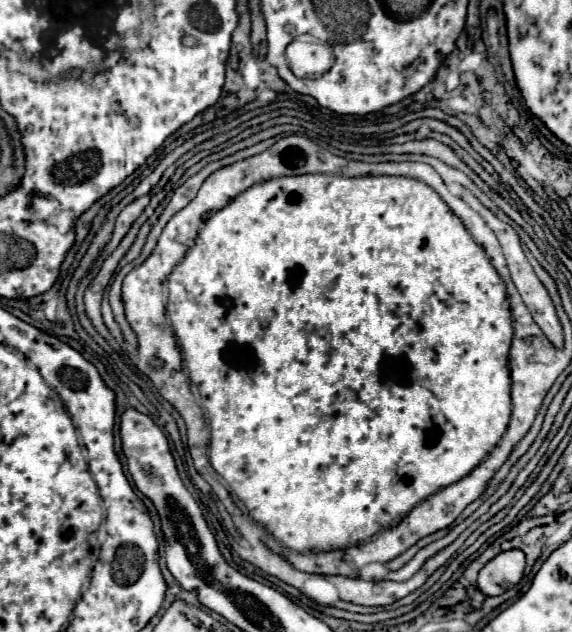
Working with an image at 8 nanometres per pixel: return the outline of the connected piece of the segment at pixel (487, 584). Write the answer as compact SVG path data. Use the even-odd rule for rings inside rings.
M510 549L496 555L478 575L478 587L486 595L502 595L510 591L524 575L526 555L520 549Z

